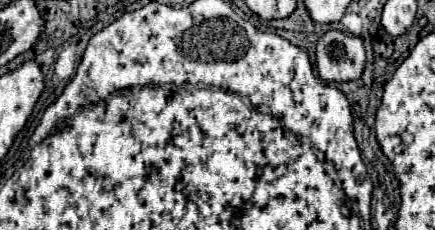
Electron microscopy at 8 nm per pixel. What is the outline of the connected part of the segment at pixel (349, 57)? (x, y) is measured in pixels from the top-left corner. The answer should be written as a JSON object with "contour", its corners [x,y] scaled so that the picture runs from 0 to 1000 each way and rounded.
{"contour":[[[756,130],[729,183],[729,313],[747,357],[825,348],[839,287],[834,174]]]}

